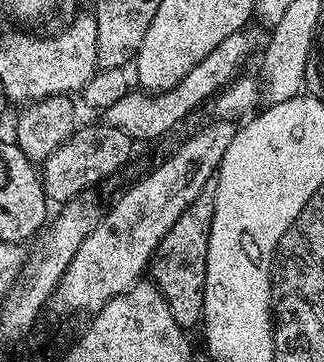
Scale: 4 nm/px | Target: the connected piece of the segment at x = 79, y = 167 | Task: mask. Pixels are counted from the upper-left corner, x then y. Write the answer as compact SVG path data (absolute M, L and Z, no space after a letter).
M97 122L89 128L81 127L42 163L39 174L44 195L56 206L63 206L76 196L85 195L92 189L90 187L118 171L131 158L132 147L132 137L109 124Z

